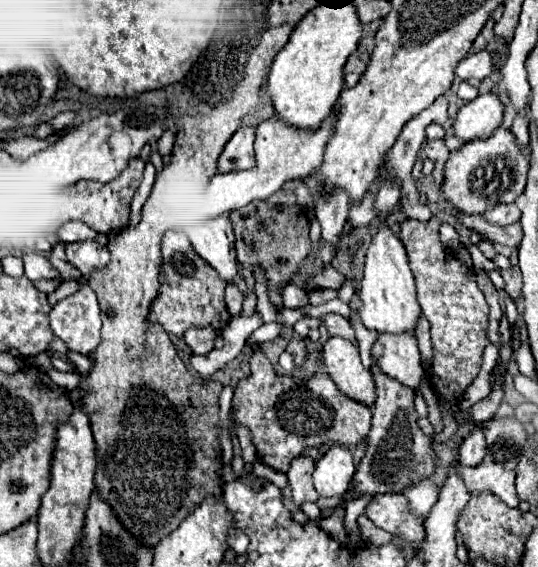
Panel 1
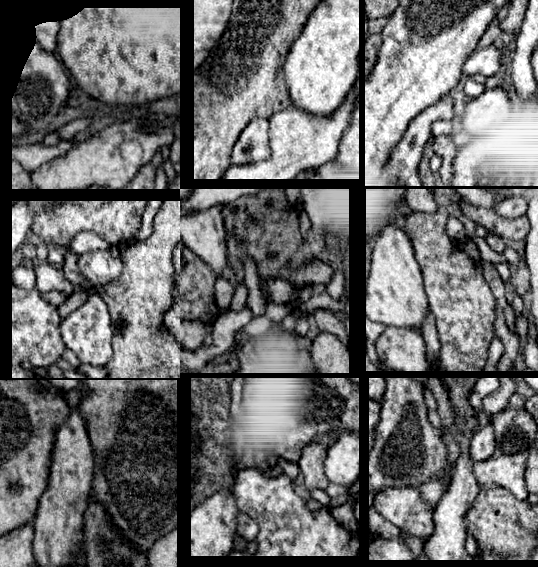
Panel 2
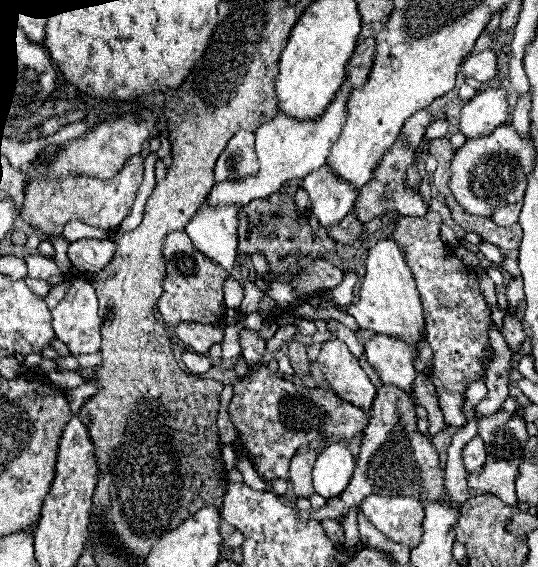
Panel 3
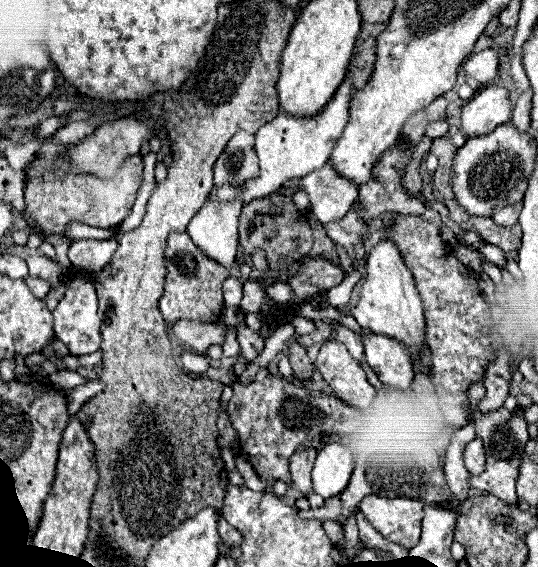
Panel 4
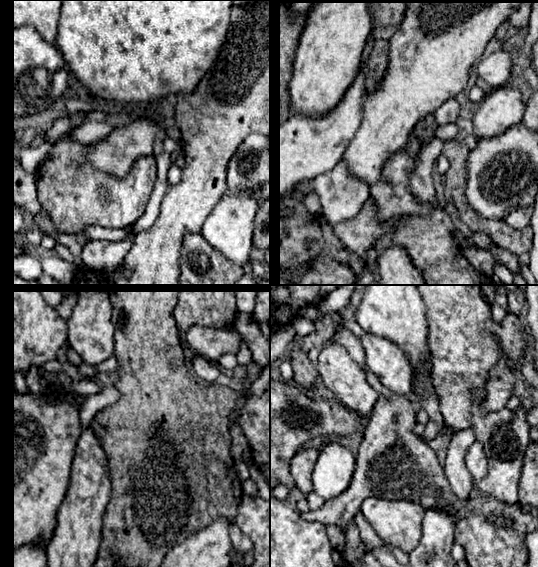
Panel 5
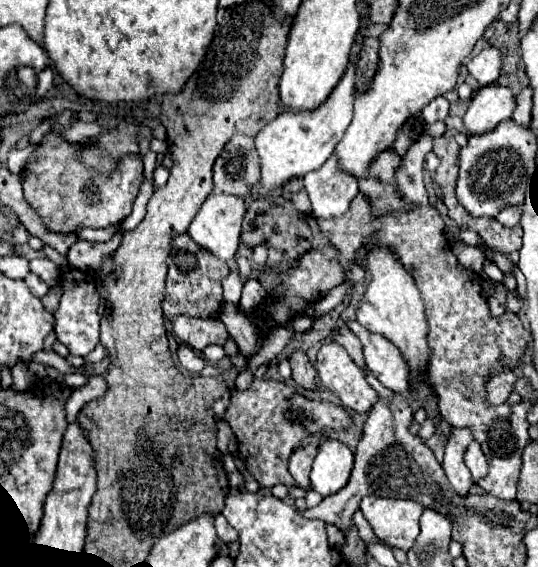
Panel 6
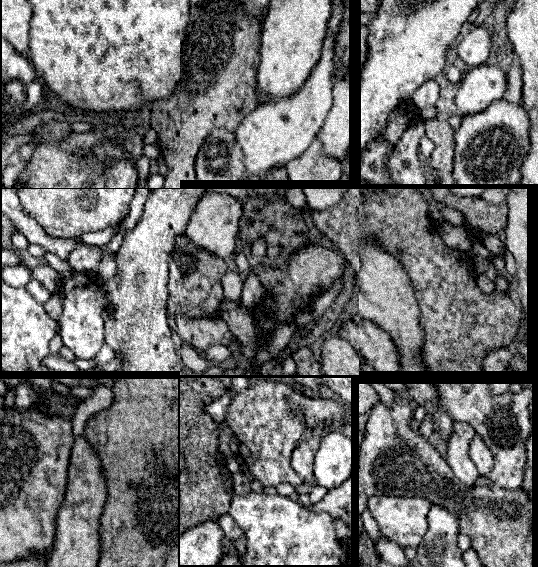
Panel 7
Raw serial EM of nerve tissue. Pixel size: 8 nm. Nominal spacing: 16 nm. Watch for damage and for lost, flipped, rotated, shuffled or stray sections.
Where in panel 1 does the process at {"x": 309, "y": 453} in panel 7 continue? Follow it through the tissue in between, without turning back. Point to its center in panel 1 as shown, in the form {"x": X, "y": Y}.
{"x": 300, "y": 475}

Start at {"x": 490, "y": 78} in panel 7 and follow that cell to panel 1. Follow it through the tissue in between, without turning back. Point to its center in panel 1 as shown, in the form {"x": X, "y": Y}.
{"x": 478, "y": 120}

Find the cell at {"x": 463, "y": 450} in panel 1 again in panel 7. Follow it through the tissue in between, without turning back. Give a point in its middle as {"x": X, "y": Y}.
{"x": 480, "y": 454}

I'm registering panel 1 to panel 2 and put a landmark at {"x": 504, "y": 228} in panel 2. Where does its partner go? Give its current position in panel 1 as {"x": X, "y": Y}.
{"x": 497, "y": 235}

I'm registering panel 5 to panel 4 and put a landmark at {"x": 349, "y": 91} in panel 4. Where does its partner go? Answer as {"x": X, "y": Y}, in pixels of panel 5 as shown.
{"x": 360, "y": 93}

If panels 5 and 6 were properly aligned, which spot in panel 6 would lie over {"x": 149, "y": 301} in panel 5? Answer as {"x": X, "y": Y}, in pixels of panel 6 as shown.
{"x": 135, "y": 293}

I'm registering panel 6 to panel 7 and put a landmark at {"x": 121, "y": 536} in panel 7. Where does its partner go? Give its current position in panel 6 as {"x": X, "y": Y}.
{"x": 107, "y": 526}

